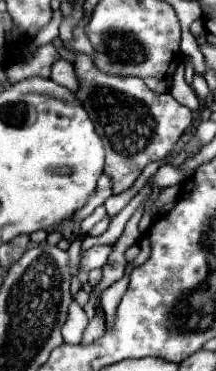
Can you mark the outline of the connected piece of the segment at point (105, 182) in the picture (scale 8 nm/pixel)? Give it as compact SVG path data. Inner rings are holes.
M103 173L103 175L99 177L99 183L97 183L95 193L93 193L93 195L91 195L91 199L85 203L85 207L83 207L83 209L79 209L79 211L73 215L73 219L83 221L87 215L91 215L91 213L93 213L93 209L95 209L95 207L103 205L111 195L113 195L113 189L111 189L111 177L107 177L107 173Z

